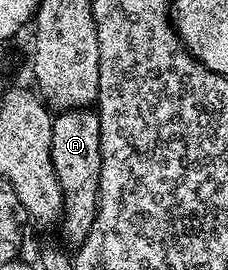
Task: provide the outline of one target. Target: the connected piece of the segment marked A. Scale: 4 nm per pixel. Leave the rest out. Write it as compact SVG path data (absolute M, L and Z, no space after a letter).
M90 109L63 111L53 116L52 165L62 182L62 235L77 249L88 237L98 212L100 185L100 121Z

